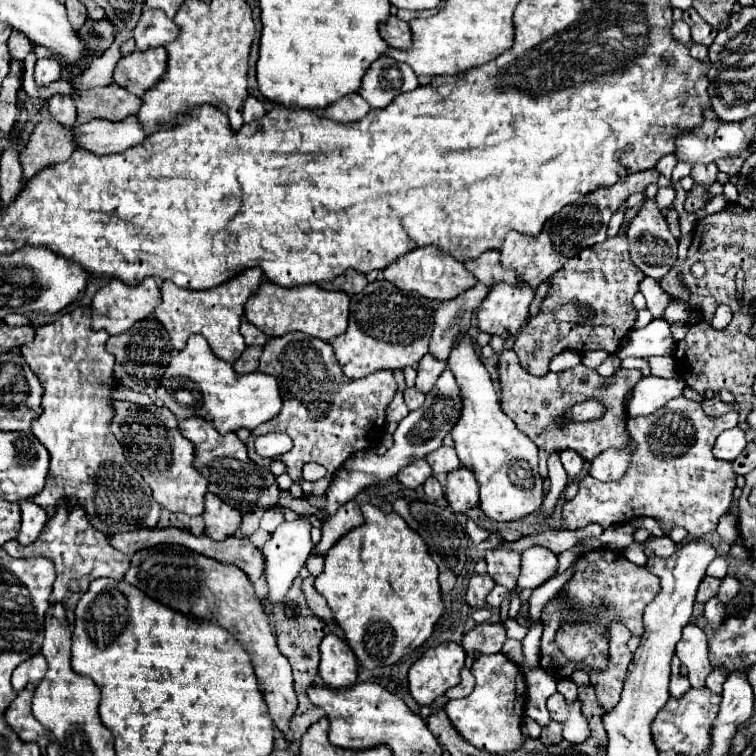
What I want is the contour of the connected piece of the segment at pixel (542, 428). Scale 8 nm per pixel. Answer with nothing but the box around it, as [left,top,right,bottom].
[500,349,642,477]

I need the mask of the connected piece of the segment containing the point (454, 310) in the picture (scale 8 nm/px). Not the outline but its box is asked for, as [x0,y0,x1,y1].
[430,283,490,363]

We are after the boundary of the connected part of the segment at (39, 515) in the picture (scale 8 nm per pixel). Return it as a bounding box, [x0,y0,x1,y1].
[18,497,48,545]

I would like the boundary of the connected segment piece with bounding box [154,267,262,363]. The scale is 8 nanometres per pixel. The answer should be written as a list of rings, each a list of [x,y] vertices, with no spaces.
[[[250,267],[246,271],[240,271],[226,283],[222,283],[214,289],[206,289],[206,291],[182,289],[182,287],[174,285],[172,281],[162,281],[162,285],[160,285],[162,301],[154,309],[154,317],[158,317],[158,321],[164,323],[166,331],[170,333],[170,341],[176,349],[182,349],[186,345],[186,339],[192,333],[200,333],[206,337],[212,351],[220,359],[234,363],[246,349],[244,337],[238,331],[242,315],[244,315],[244,305],[246,305],[248,297],[254,293],[254,289],[258,289],[260,281],[262,281],[260,267]]]

